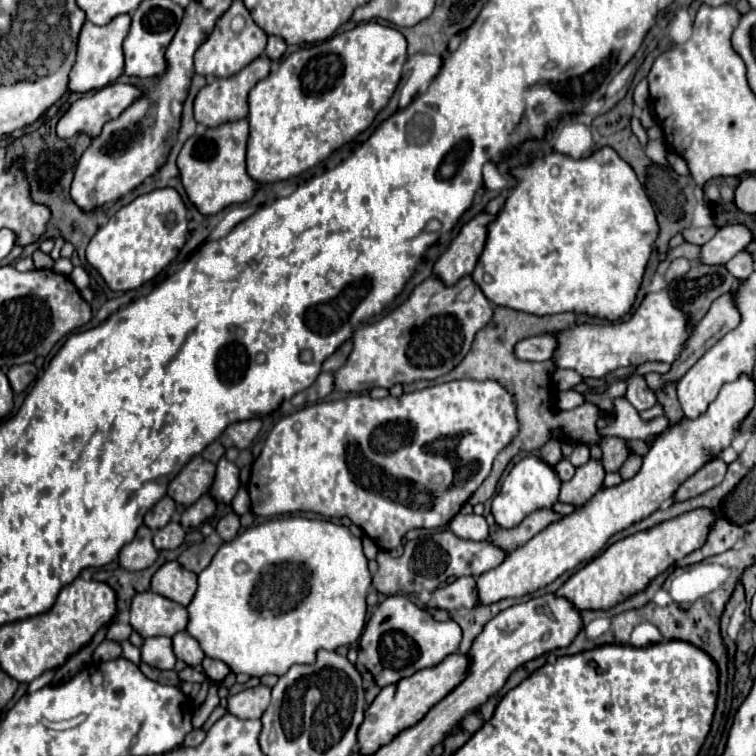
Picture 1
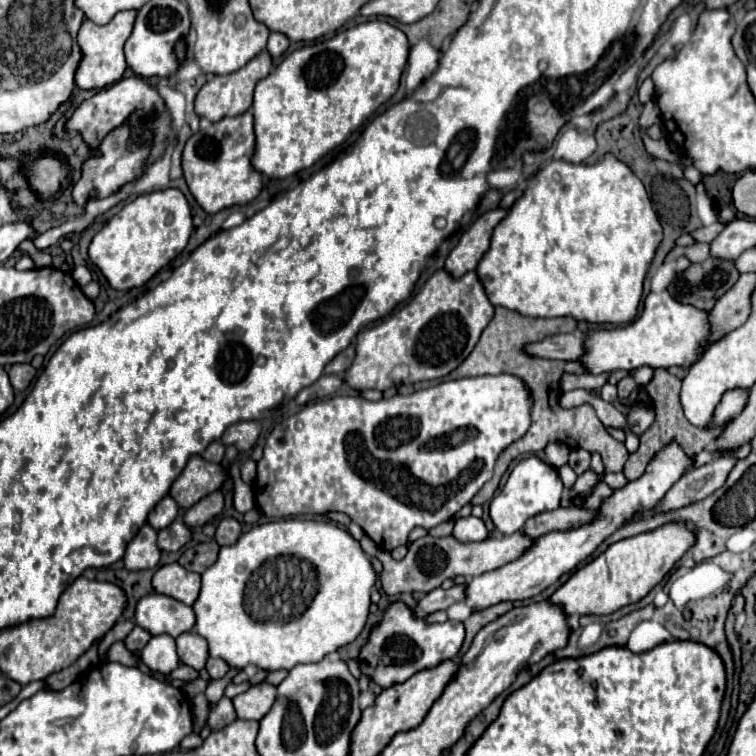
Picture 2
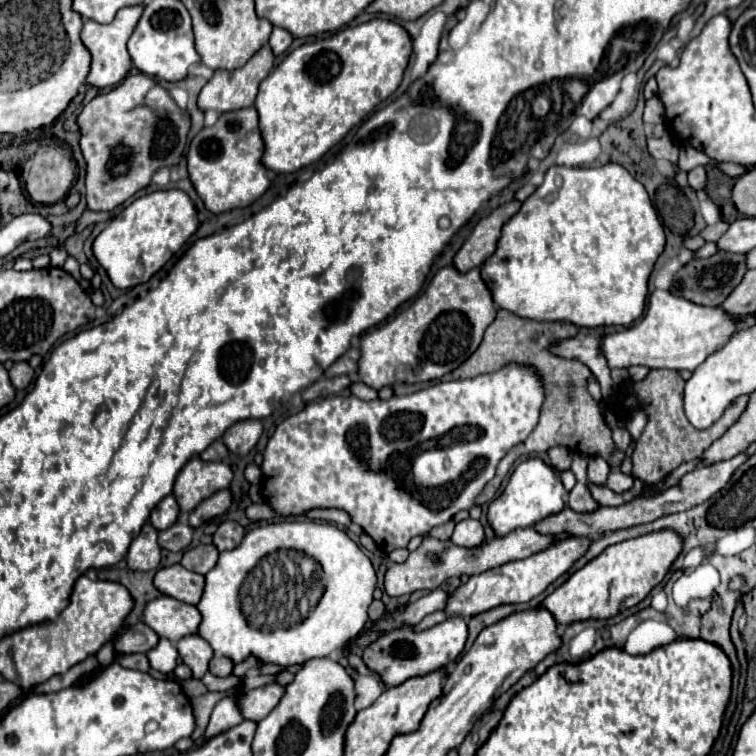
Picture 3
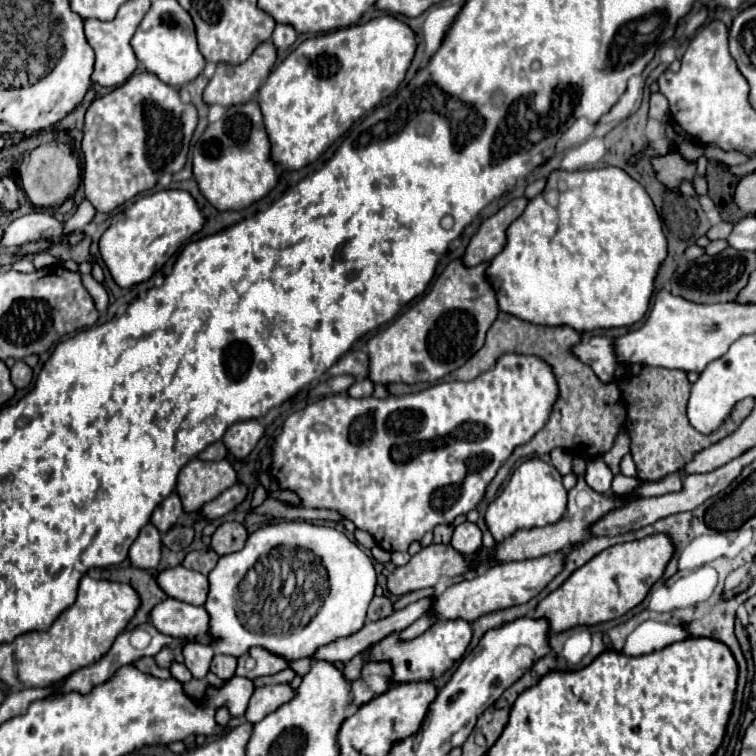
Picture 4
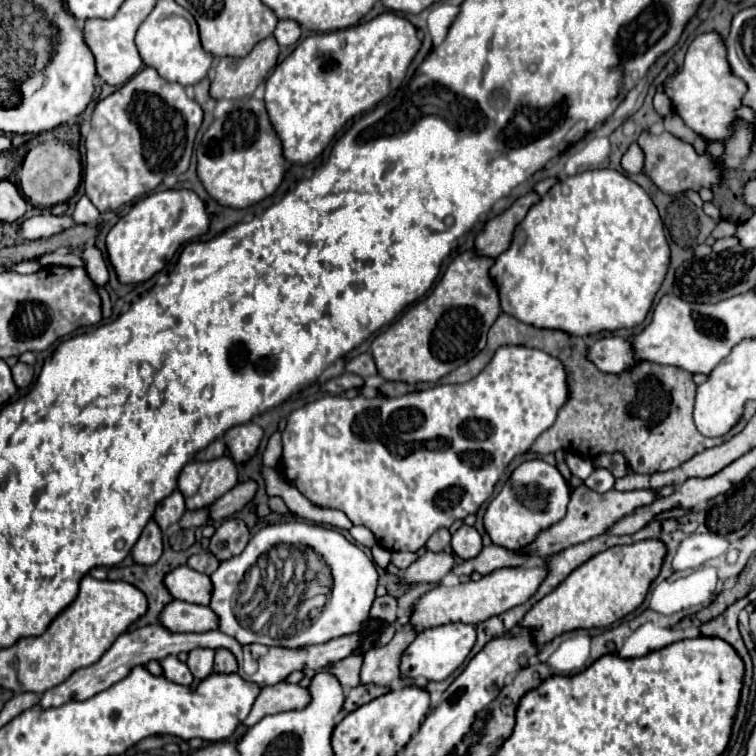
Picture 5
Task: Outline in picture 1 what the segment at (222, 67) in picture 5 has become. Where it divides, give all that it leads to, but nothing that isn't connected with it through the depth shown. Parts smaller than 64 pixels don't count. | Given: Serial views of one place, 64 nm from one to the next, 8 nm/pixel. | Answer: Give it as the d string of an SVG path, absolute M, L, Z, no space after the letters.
M266 54L252 60L246 68L242 68L238 74L230 78L214 78L212 84L206 84L194 100L194 118L196 122L202 122L206 126L218 126L230 120L240 120L248 116L248 94L254 88L256 82L266 78L270 74L270 58Z

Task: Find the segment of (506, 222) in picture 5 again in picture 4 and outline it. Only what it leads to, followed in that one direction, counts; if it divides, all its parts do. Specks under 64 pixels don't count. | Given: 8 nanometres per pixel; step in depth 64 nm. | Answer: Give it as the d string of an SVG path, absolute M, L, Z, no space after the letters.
M514 198L506 204L498 214L486 218L480 230L472 236L468 250L464 254L464 264L476 266L480 262L490 262L496 254L500 254L506 246L506 230L508 226L524 212L528 198Z

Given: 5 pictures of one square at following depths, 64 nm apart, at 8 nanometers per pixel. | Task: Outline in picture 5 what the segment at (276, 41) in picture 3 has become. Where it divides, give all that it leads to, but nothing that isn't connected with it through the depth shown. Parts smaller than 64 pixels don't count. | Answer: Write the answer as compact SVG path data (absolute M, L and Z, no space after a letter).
M280 20L276 30L274 30L274 38L278 40L280 46L292 46L298 42L302 34L302 28L296 20Z

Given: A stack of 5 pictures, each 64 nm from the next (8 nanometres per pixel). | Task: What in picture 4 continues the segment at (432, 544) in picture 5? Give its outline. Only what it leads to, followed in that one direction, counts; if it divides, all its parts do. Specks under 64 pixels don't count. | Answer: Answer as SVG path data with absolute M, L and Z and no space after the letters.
M436 526L434 528L434 544L450 544L450 538L452 538L452 532L454 532L454 526Z

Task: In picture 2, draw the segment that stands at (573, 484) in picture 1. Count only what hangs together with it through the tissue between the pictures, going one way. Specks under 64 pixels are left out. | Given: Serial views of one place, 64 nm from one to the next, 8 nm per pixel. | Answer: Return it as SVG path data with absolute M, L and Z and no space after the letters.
M592 470L584 472L582 476L578 476L576 484L570 488L570 496L576 496L576 494L580 494L580 496L588 496L588 494L592 492L592 488L596 486L598 480L600 480L600 476L594 474Z

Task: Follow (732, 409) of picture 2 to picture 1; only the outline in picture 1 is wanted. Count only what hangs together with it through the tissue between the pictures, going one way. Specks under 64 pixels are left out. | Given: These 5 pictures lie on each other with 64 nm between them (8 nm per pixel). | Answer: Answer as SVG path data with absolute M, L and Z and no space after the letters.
M740 376L740 380L732 384L724 384L718 398L710 404L708 412L700 416L700 420L684 418L678 426L664 430L650 452L644 456L642 470L632 478L624 480L620 486L602 488L586 506L564 516L560 522L550 524L544 532L536 534L524 546L516 548L504 564L494 570L484 572L484 576L476 578L478 604L494 604L504 598L520 598L532 594L548 584L552 584L558 576L576 566L592 560L606 544L610 536L628 528L636 520L650 516L658 506L672 498L676 488L700 470L708 460L712 460L720 450L728 448L730 442L738 436L740 420L750 412L754 404L754 384L752 378Z

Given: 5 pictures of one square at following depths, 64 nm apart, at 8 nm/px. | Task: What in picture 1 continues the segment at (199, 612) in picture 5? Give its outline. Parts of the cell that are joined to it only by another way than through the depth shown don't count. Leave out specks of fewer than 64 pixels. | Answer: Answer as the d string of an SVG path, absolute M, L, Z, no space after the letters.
M142 592L132 598L130 624L144 638L174 636L188 626L188 612L182 604L156 592Z

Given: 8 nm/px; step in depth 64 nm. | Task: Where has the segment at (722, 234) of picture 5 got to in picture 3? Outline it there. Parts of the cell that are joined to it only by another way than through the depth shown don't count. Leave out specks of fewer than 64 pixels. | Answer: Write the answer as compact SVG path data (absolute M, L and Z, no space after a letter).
M720 220L718 224L706 226L706 228L704 228L704 232L702 232L700 236L702 236L706 242L718 242L718 240L720 240L720 236L722 236L726 230L728 230L728 224Z

